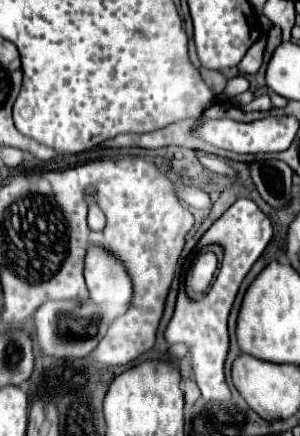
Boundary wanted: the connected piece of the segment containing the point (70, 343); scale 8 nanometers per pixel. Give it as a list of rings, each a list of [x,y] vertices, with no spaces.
[[[89,246],[85,256],[85,282],[89,290],[87,302],[75,300],[47,300],[35,312],[35,328],[37,328],[37,342],[43,354],[57,356],[57,358],[83,358],[93,352],[93,348],[105,336],[109,324],[123,316],[129,308],[133,298],[133,282],[115,254],[101,246]]]

